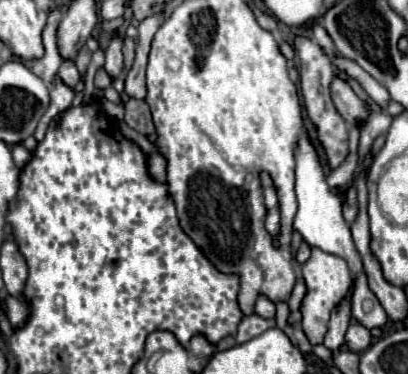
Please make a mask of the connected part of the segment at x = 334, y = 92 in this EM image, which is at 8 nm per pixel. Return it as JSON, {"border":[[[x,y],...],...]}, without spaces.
{"border":[[[335,75],[335,79],[331,81],[331,99],[339,111],[339,115],[349,123],[363,123],[363,119],[367,117],[367,109],[363,105],[363,101],[355,95],[355,91],[351,89],[351,85],[343,79],[339,79]]]}

